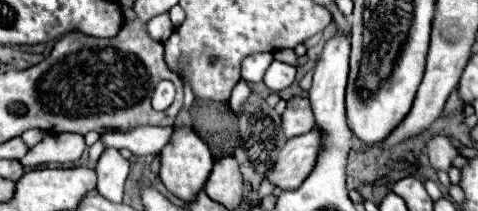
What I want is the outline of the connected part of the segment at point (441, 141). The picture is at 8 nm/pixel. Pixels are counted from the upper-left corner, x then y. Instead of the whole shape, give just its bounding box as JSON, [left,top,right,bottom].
[428,136,460,172]

